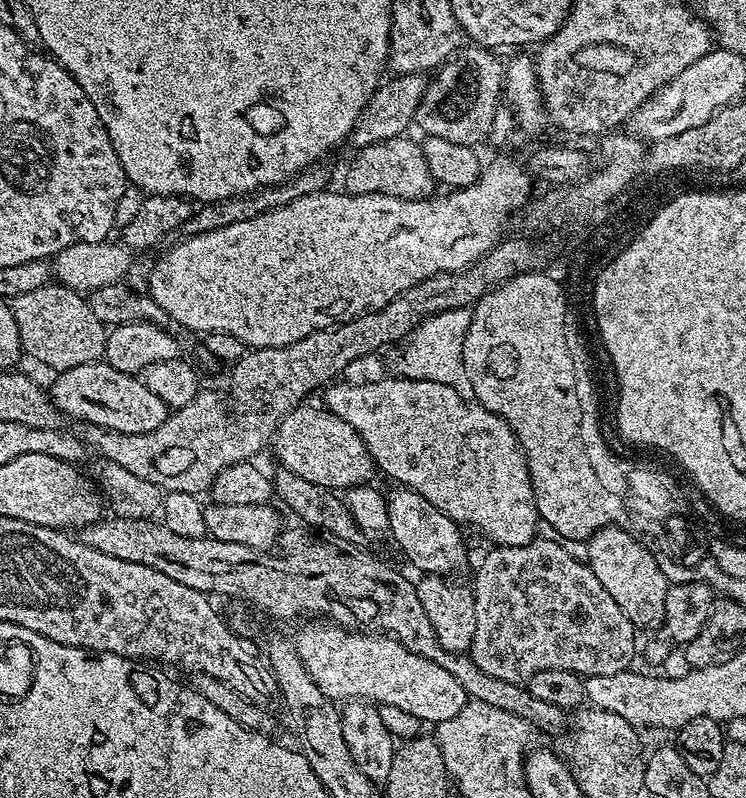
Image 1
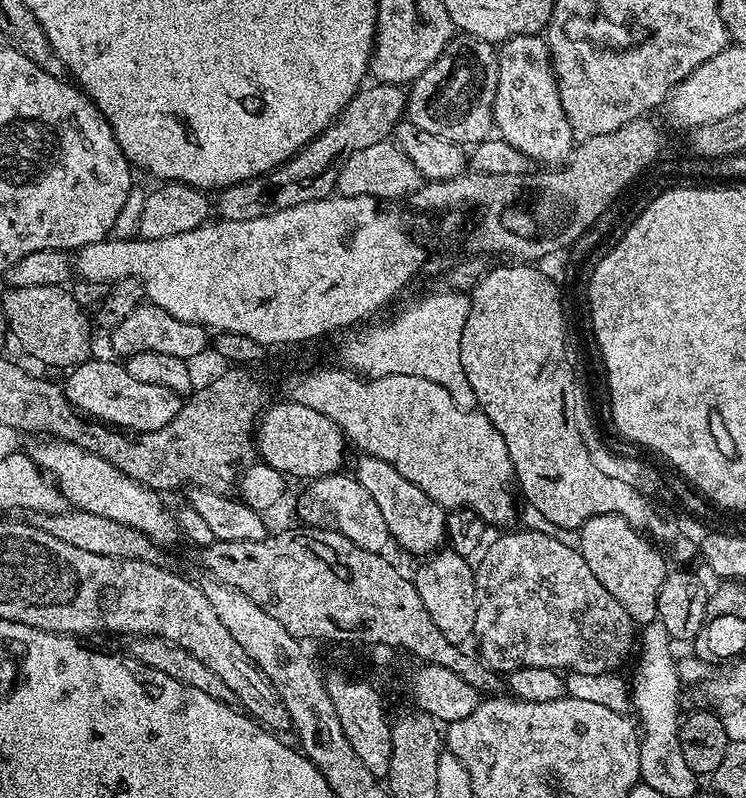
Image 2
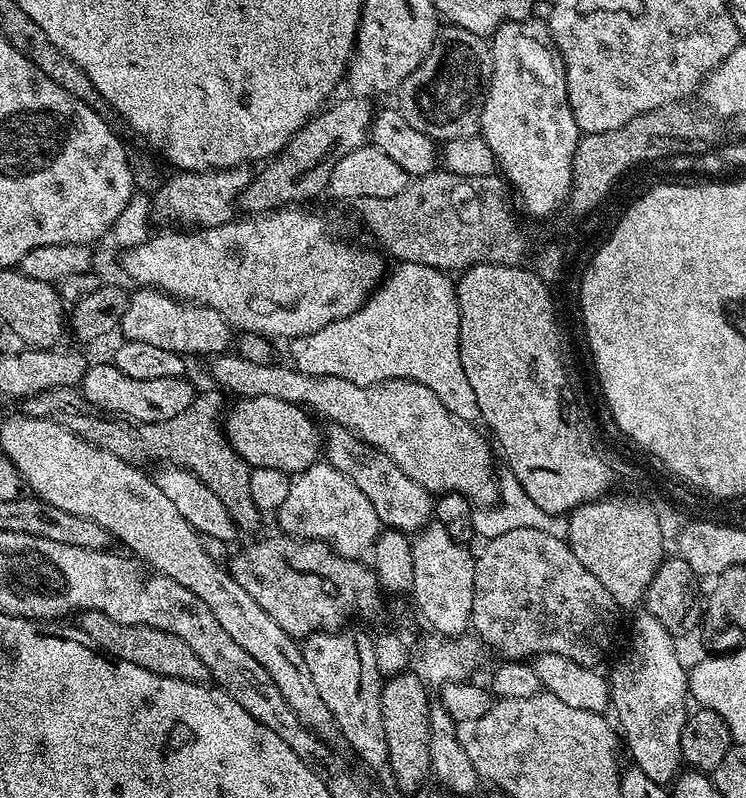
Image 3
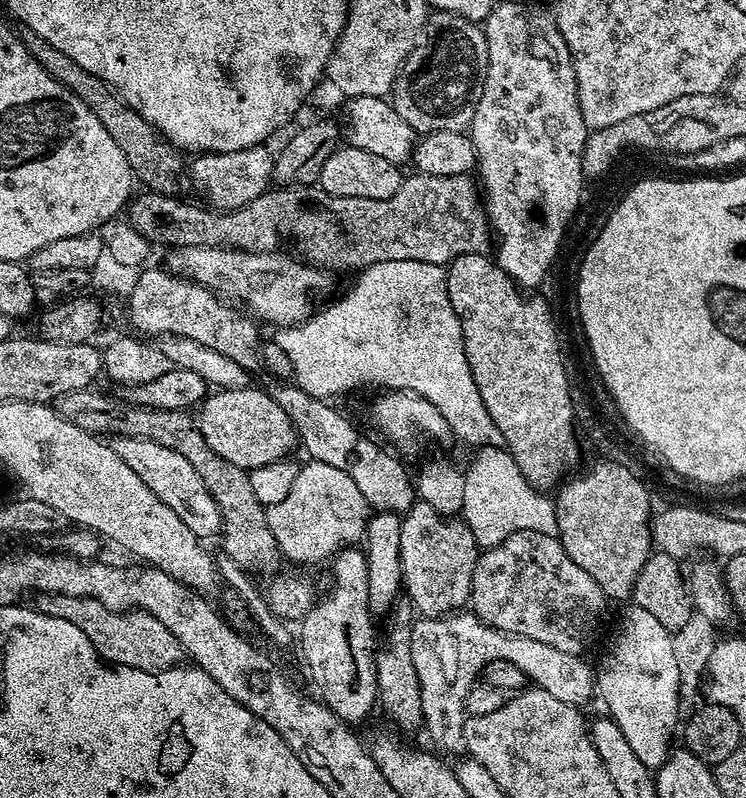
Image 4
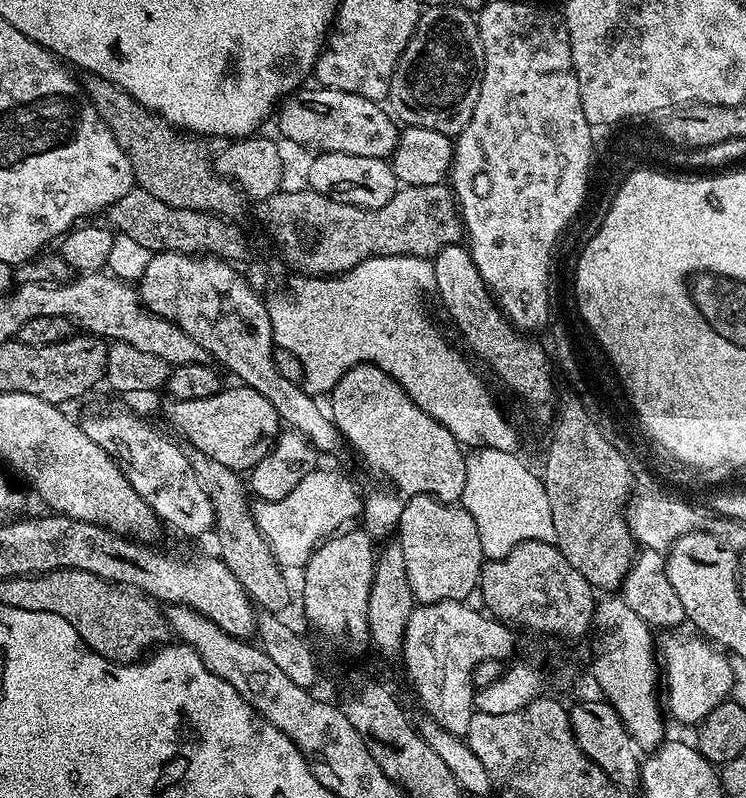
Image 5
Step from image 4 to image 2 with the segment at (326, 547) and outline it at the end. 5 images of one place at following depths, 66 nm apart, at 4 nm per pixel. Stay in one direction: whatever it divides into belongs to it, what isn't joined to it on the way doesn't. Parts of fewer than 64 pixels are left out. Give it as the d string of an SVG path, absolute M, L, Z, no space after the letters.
M339 472L317 477L305 487L308 489L298 500L298 512L303 519L301 521L312 526L330 523L345 540L354 542L360 549L383 553L391 541L386 522L383 521L374 498L353 475L345 474Z

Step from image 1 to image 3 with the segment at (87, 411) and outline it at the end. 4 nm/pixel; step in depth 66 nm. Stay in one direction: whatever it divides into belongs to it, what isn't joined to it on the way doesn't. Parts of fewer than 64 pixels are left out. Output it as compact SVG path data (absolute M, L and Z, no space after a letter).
M111 362L105 364L89 363L78 385L86 402L113 416L123 416L126 420L142 422L166 422L166 418L174 418L174 414L182 414L190 402L198 394L198 388L188 378L130 378L122 374Z

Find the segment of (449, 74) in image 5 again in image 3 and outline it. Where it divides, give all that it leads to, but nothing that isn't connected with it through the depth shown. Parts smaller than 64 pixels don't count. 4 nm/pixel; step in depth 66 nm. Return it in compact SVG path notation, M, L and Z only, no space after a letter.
M451 26L441 27L432 41L432 49L426 54L426 58L422 58L418 67L400 83L398 89L400 113L406 118L406 122L410 122L410 126L414 126L414 130L422 130L422 134L437 142L477 135L491 77L492 49L489 41L478 34L470 34L470 30Z

